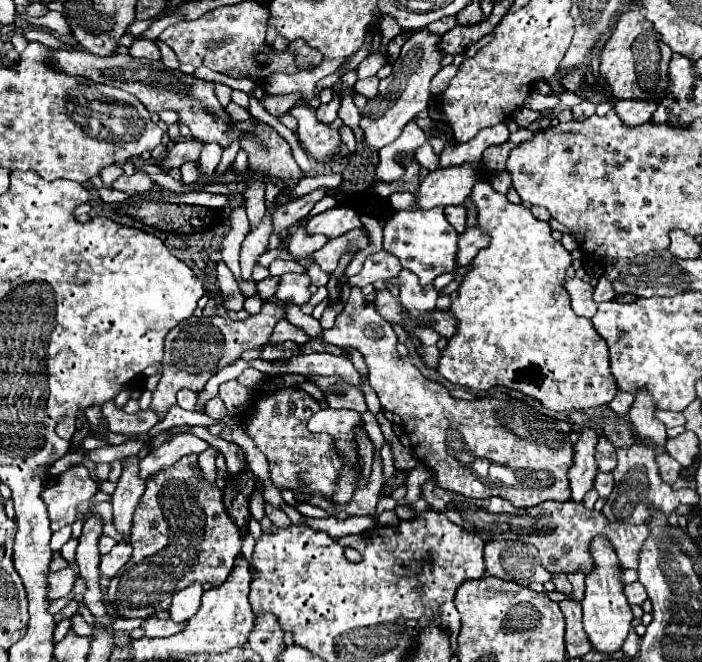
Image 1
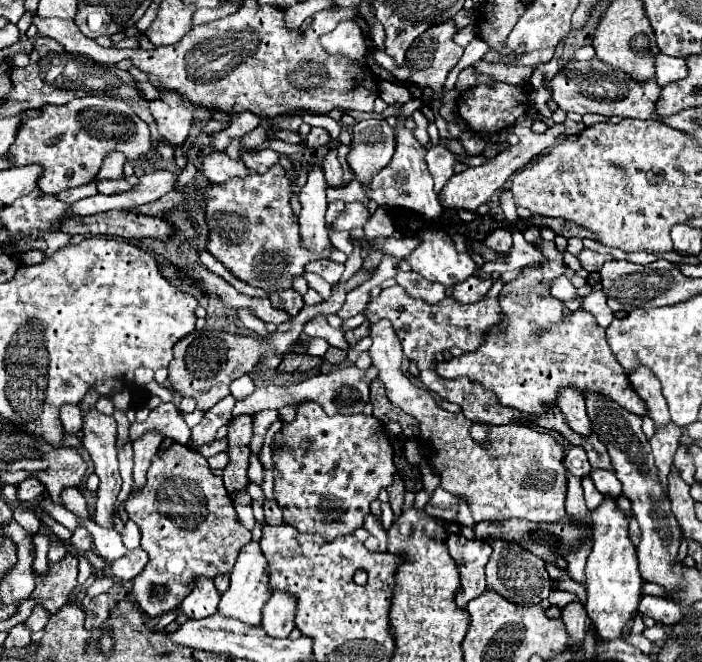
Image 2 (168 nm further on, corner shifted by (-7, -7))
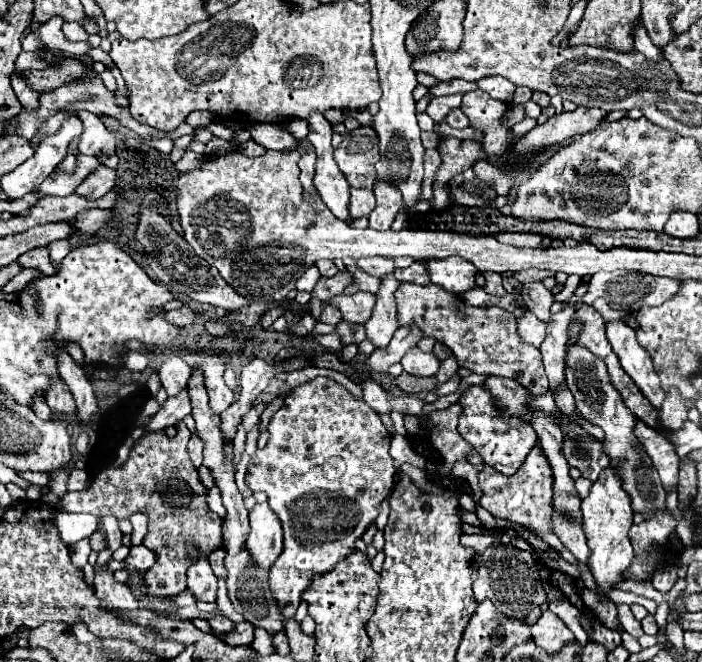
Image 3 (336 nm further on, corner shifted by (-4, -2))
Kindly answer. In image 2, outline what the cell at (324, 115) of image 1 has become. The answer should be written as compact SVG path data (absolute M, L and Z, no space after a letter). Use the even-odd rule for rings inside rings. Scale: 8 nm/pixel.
M314 127L312 131L310 131L310 135L306 137L306 145L308 147L320 147L320 145L326 145L326 143L330 143L332 141L332 137L324 131L324 129L320 129L320 127Z

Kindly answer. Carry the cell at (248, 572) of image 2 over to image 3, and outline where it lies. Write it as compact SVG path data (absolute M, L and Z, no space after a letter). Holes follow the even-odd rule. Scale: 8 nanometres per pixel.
M255 504L255 508L249 514L251 522L251 534L245 542L253 566L257 570L269 570L275 562L275 558L283 550L283 528L279 518L273 514L273 510L263 504Z

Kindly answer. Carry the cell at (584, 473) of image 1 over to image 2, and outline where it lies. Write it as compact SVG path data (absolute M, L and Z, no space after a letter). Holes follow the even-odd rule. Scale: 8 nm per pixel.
M570 387L562 389L562 391L558 393L556 403L558 403L558 407L562 409L562 413L564 413L568 425L570 425L576 433L580 433L580 435L584 435L584 437L592 433L592 431L590 431L590 421L588 421L588 415L586 415L586 407L584 407L584 397L582 397L580 391L570 389Z

